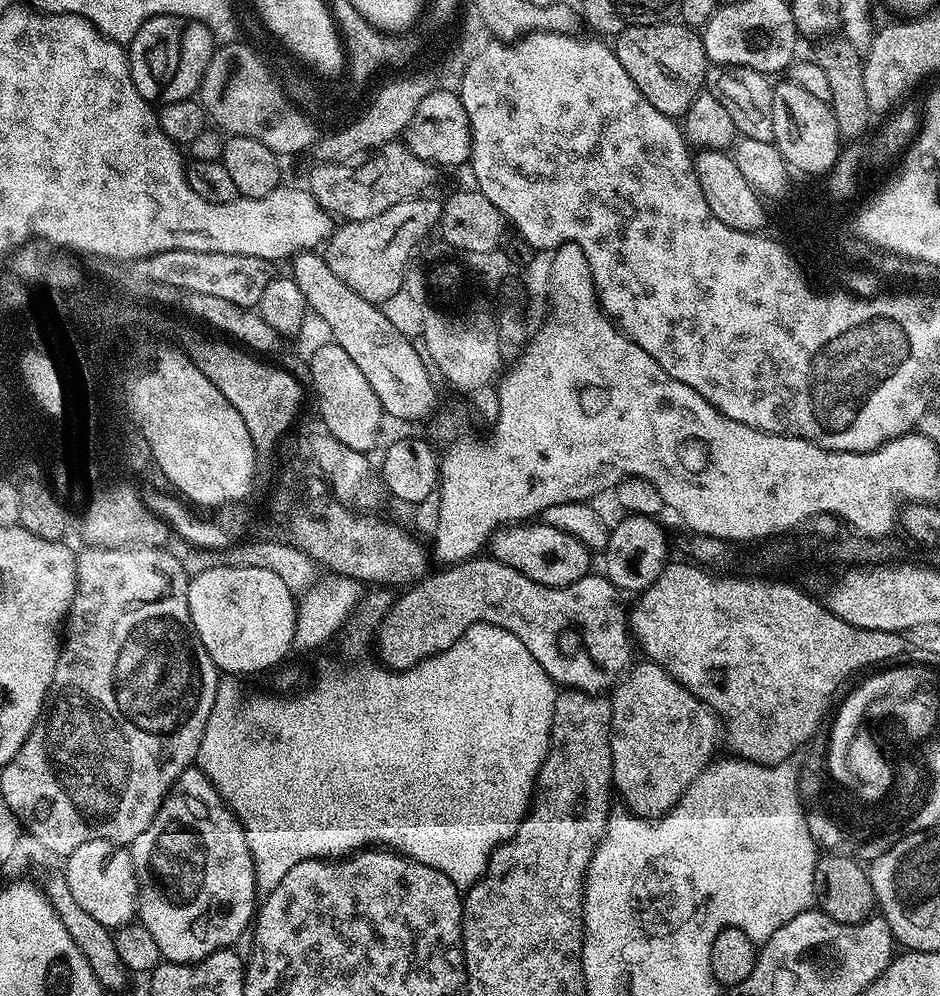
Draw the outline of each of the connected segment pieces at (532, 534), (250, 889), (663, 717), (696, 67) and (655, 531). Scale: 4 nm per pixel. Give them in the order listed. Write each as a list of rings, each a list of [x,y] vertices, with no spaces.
[[[520,522],[515,526],[504,526],[492,533],[490,541],[491,559],[506,566],[514,566],[526,578],[542,586],[570,586],[578,578],[589,575],[593,553],[578,538],[554,529],[541,522]]]
[[[199,766],[188,768],[172,783],[171,790],[164,797],[164,801],[161,802],[160,809],[154,814],[150,826],[146,826],[146,830],[142,830],[142,834],[138,834],[138,838],[132,840],[130,851],[134,874],[136,875],[136,916],[138,917],[138,923],[150,932],[151,937],[154,938],[155,945],[158,946],[161,957],[167,963],[193,964],[210,954],[214,954],[218,950],[236,946],[236,943],[240,940],[240,935],[243,932],[245,935],[258,907],[258,889],[256,886],[256,875],[252,869],[252,856],[248,853],[246,834],[244,833],[243,826],[240,825],[240,819],[229,810],[227,804],[224,803],[224,799],[218,794],[218,790],[208,781],[208,775]]]
[[[643,663],[629,667],[611,693],[612,737],[608,745],[612,751],[612,782],[618,796],[620,794],[629,804],[625,805],[632,815],[659,818],[676,807],[684,791],[713,763],[717,755],[716,743],[722,740],[722,725],[720,717],[707,704],[690,694],[690,690],[683,688],[673,676],[666,674],[662,666]]]
[[[665,22],[625,28],[615,37],[614,51],[618,62],[622,62],[622,70],[634,78],[634,86],[638,86],[650,106],[667,116],[683,117],[690,102],[705,87],[704,73],[710,61],[704,55],[704,41],[686,24]]]
[[[628,514],[623,518],[625,520],[618,521],[616,526],[614,524],[608,533],[608,545],[602,551],[602,572],[621,593],[639,594],[649,588],[658,578],[658,574],[662,574],[665,564],[669,563],[668,540],[651,516]]]

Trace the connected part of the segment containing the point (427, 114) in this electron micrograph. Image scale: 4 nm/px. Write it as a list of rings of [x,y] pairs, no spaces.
[[[433,90],[426,94],[426,98],[422,98],[422,102],[418,102],[414,118],[410,118],[408,127],[402,133],[403,143],[408,145],[415,156],[441,169],[456,168],[459,164],[467,165],[472,158],[472,131],[466,118],[466,110],[455,91],[440,91]]]

